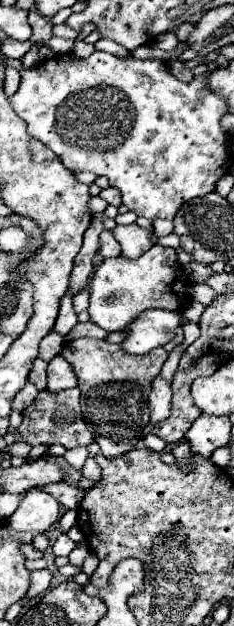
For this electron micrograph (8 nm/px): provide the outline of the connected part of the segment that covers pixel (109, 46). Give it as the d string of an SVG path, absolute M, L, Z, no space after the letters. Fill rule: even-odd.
M100 38L94 46L96 46L96 50L104 50L104 52L114 54L114 56L120 56L120 58L126 58L130 54L128 50L124 50L124 46L120 46L120 44L116 44L116 42L108 40L108 38Z

